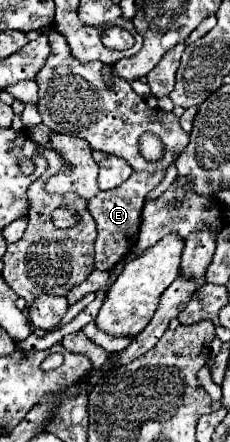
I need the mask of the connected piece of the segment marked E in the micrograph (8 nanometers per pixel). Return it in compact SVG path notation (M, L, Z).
M165 170L157 172L133 172L125 184L119 188L113 188L109 192L99 192L95 198L89 200L87 208L97 222L97 240L95 240L95 268L109 272L119 260L125 258L125 254L133 248L137 234L139 234L139 224L141 224L141 210L145 196L161 184L165 178Z

